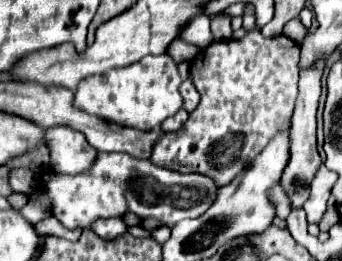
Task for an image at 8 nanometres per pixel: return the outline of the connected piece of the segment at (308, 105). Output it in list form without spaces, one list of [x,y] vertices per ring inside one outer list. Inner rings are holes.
[[[314,61],[312,67],[306,67],[300,71],[300,95],[296,101],[296,109],[292,115],[292,129],[290,129],[290,161],[282,175],[282,185],[290,195],[292,207],[300,209],[304,201],[308,199],[310,181],[320,167],[322,159],[316,149],[316,111],[318,111],[318,99],[320,99],[320,79],[324,71],[324,61]]]

